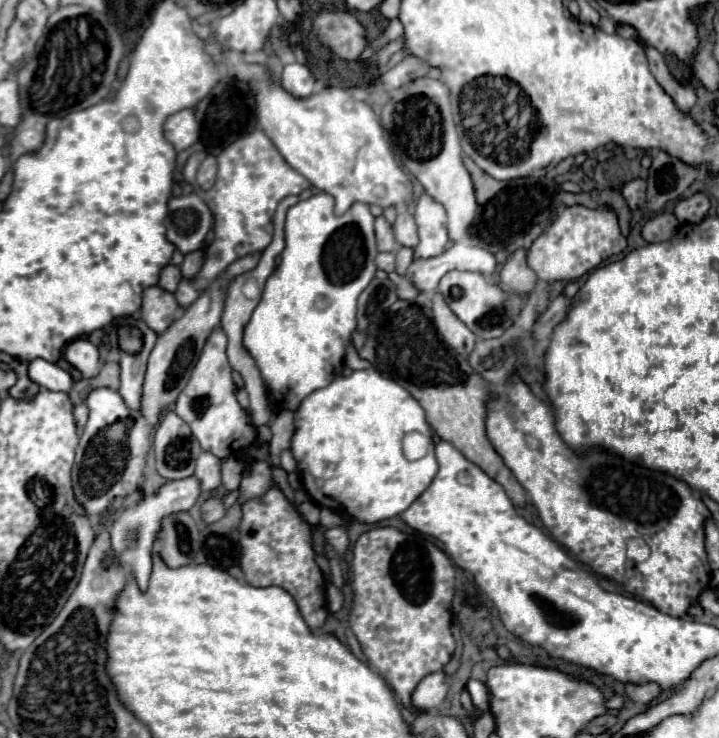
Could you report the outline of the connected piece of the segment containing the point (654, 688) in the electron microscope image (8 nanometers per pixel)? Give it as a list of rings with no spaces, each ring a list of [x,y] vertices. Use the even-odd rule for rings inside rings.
[[[646,683],[646,685],[626,685],[626,695],[628,699],[636,701],[636,703],[650,703],[652,699],[656,699],[660,695],[660,687],[656,683]]]

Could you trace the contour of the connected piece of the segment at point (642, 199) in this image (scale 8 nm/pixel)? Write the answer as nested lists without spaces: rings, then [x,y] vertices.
[[[632,179],[622,187],[622,195],[628,201],[632,209],[640,209],[646,205],[646,181],[644,179]]]

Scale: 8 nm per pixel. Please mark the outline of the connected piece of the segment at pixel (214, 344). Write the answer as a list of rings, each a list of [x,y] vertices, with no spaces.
[[[216,327],[210,337],[206,339],[206,345],[202,349],[202,355],[198,363],[194,365],[192,377],[188,385],[182,389],[180,397],[176,399],[174,409],[196,433],[196,439],[200,441],[202,449],[208,449],[216,453],[216,457],[224,459],[228,453],[244,453],[242,447],[234,451],[234,445],[248,447],[256,439],[256,427],[252,425],[246,409],[240,407],[236,399],[236,385],[232,381],[232,367],[226,357],[226,335],[220,327]]]

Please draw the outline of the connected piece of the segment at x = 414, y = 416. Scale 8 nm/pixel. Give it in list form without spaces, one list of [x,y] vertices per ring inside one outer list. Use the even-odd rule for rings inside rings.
[[[370,367],[336,377],[330,385],[326,385],[324,389],[316,389],[316,393],[310,393],[300,403],[294,415],[294,435],[290,439],[290,451],[300,463],[298,471],[302,477],[302,487],[318,505],[328,507],[336,513],[344,513],[346,517],[360,523],[372,525],[404,513],[436,475],[438,463],[434,453],[428,453],[418,461],[408,461],[404,457],[402,439],[410,431],[430,433],[424,409],[402,385]]]

